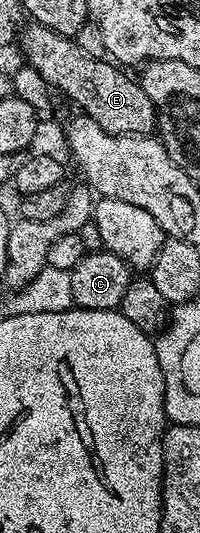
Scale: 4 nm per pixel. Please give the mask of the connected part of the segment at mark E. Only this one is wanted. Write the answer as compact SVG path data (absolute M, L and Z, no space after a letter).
M29 21L20 28L19 44L21 51L25 54L24 62L28 66L39 71L39 76L49 84L50 88L62 91L69 99L78 103L80 110L90 115L107 133L112 135L149 135L157 126L159 118L158 108L147 97L147 93L141 87L136 78L124 75L122 68L116 62L105 57L98 57L87 53L87 49L81 49L76 38L68 35L60 35L43 25Z

